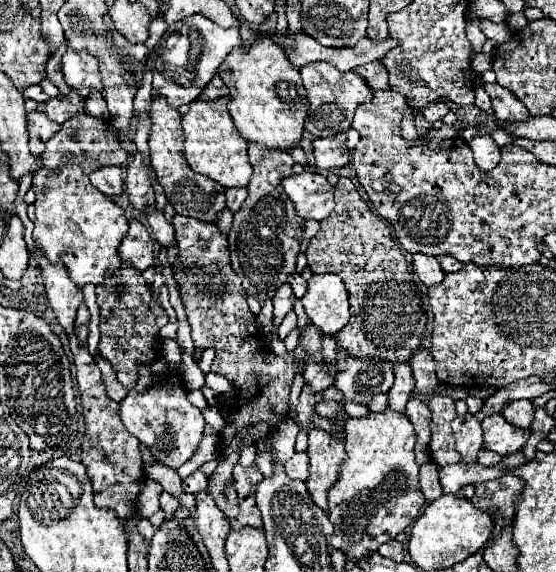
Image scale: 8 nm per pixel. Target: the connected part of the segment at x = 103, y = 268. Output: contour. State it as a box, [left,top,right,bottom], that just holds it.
[32,113,128,287]

